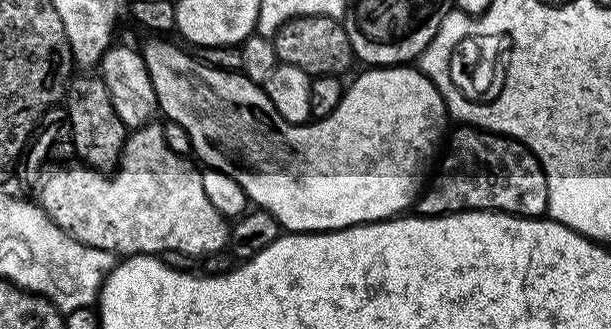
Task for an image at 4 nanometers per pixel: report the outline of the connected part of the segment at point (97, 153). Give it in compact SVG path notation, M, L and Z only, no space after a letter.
M100 77L74 81L68 87L65 105L69 114L69 138L78 159L90 168L99 171L112 171L117 165L119 155L127 137L127 129L112 106L112 100L105 83Z

